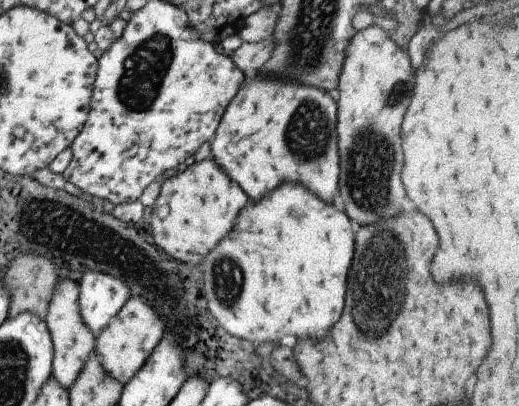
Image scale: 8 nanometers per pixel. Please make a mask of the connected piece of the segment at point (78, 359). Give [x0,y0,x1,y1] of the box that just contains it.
[45,279,95,389]

